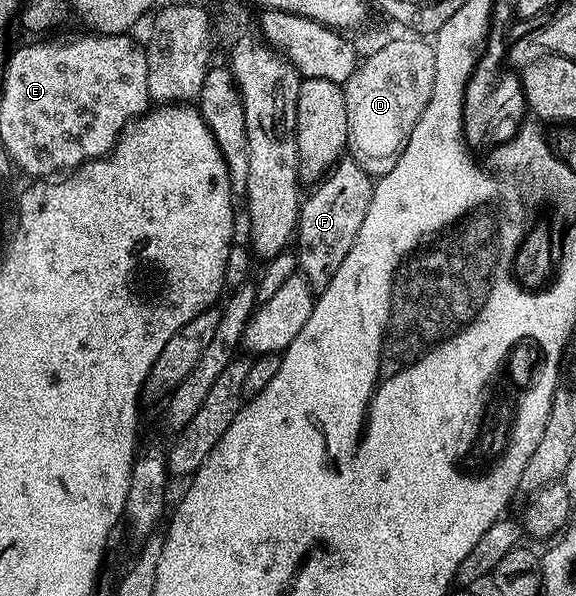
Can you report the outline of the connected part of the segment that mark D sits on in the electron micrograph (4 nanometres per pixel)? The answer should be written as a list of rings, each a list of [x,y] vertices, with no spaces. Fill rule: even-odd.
[[[407,37],[411,39],[391,39],[384,47],[379,47],[371,56],[364,58],[349,81],[342,84],[345,93],[345,113],[349,133],[347,134],[347,151],[350,158],[361,165],[373,177],[389,173],[405,149],[407,139],[413,133],[421,113],[425,113],[425,105],[429,105],[429,97],[433,97],[433,81],[437,73],[435,48],[426,38]]]

